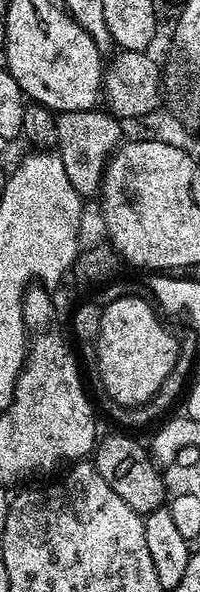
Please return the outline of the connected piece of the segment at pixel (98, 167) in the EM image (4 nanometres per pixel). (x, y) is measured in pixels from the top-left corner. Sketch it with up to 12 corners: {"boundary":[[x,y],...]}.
{"boundary":[[97,108],[57,114],[68,183],[102,188],[123,122]]}

